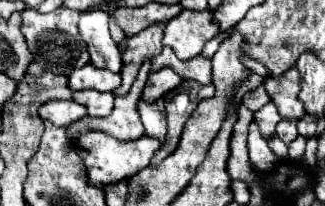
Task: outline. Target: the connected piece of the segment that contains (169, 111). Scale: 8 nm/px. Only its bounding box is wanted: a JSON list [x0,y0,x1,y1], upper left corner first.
[150,80,212,166]

